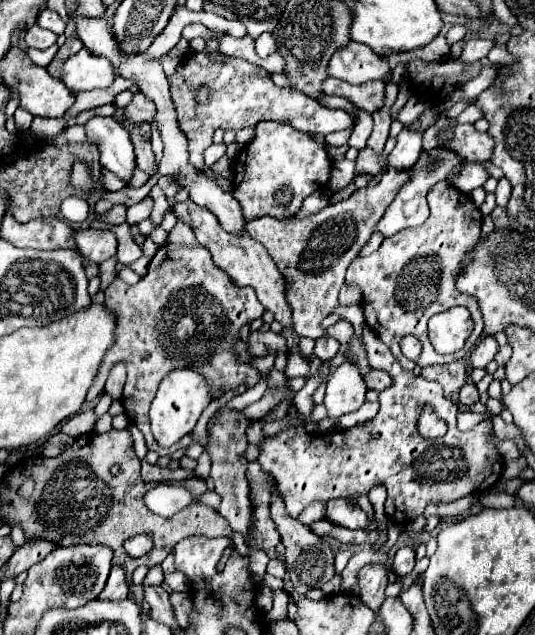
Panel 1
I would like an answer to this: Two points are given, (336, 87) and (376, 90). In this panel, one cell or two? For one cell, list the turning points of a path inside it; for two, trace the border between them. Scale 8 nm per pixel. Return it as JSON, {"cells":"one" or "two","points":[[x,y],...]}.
{"cells":"one","points":[[356,95]]}

